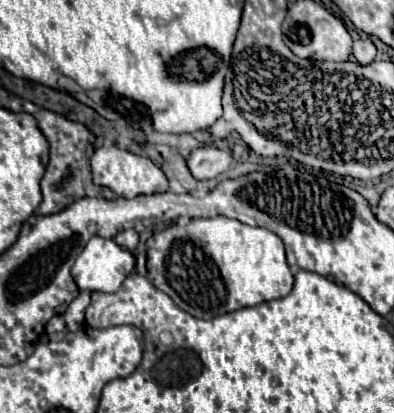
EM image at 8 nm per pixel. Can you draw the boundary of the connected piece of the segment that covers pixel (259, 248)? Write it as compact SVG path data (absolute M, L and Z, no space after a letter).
M227 217L191 219L185 227L171 225L147 239L147 277L163 293L167 293L183 311L199 319L213 319L243 307L255 307L263 301L287 297L293 289L293 273L285 259L283 241L263 227L249 227Z

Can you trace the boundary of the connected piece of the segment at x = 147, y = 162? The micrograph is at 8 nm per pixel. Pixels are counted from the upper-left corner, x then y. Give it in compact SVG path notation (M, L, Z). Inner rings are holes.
M103 145L95 149L91 157L91 171L93 183L101 187L109 187L119 197L137 197L137 195L151 195L151 193L165 193L169 191L169 181L165 173L147 157L137 157L117 145Z

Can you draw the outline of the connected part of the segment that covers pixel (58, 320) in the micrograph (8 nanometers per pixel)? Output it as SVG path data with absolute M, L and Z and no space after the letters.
M55 315L45 325L45 333L53 335L55 333L65 332L65 321L63 315Z

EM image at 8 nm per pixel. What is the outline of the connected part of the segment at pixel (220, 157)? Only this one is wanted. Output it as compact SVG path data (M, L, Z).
M217 147L195 149L189 157L189 169L197 179L215 179L233 165L233 155Z

